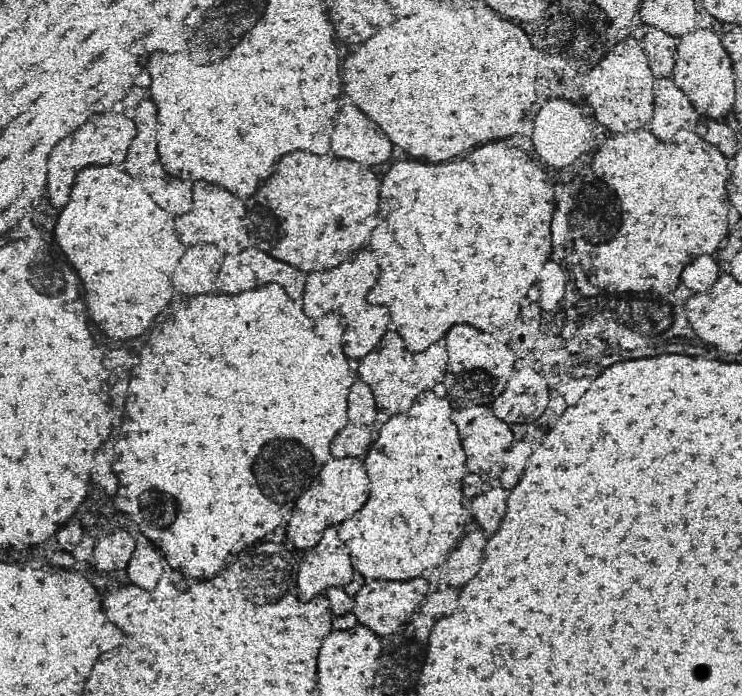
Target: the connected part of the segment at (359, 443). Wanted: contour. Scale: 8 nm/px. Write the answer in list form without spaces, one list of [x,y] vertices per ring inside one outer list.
[[[360,426],[344,428],[330,444],[332,456],[360,456],[368,446],[368,432]]]

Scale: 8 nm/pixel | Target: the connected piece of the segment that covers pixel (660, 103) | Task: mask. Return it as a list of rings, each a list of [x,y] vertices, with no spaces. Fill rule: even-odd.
[[[656,78],[654,84],[654,114],[650,120],[652,134],[658,140],[672,140],[682,128],[694,128],[700,114],[690,98],[668,78]]]

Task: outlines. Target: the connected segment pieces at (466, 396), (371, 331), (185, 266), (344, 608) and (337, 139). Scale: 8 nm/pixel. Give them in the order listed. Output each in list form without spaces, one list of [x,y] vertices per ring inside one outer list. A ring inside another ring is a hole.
[[[454,324],[444,336],[444,348],[448,352],[448,362],[442,386],[448,394],[448,400],[456,408],[468,408],[468,406],[492,408],[494,400],[504,392],[514,372],[514,354],[510,346],[498,342],[488,332],[482,332],[470,324]]]
[[[364,250],[357,252],[352,260],[344,262],[340,268],[334,268],[330,272],[313,272],[308,276],[308,287],[302,298],[306,314],[313,319],[319,318],[322,311],[340,314],[346,320],[344,352],[354,360],[364,358],[380,342],[390,322],[384,306],[374,306],[366,300],[368,292],[378,282],[378,276],[378,262],[369,251]]]
[[[196,244],[186,248],[178,268],[172,274],[172,286],[184,294],[204,294],[218,272],[222,254],[210,244]]]
[[[330,588],[326,592],[326,596],[330,600],[330,606],[332,606],[332,614],[334,616],[342,616],[342,614],[352,612],[352,600],[340,588]]]
[[[346,104],[336,120],[331,151],[342,158],[373,168],[389,159],[392,142],[364,112],[354,104]]]

